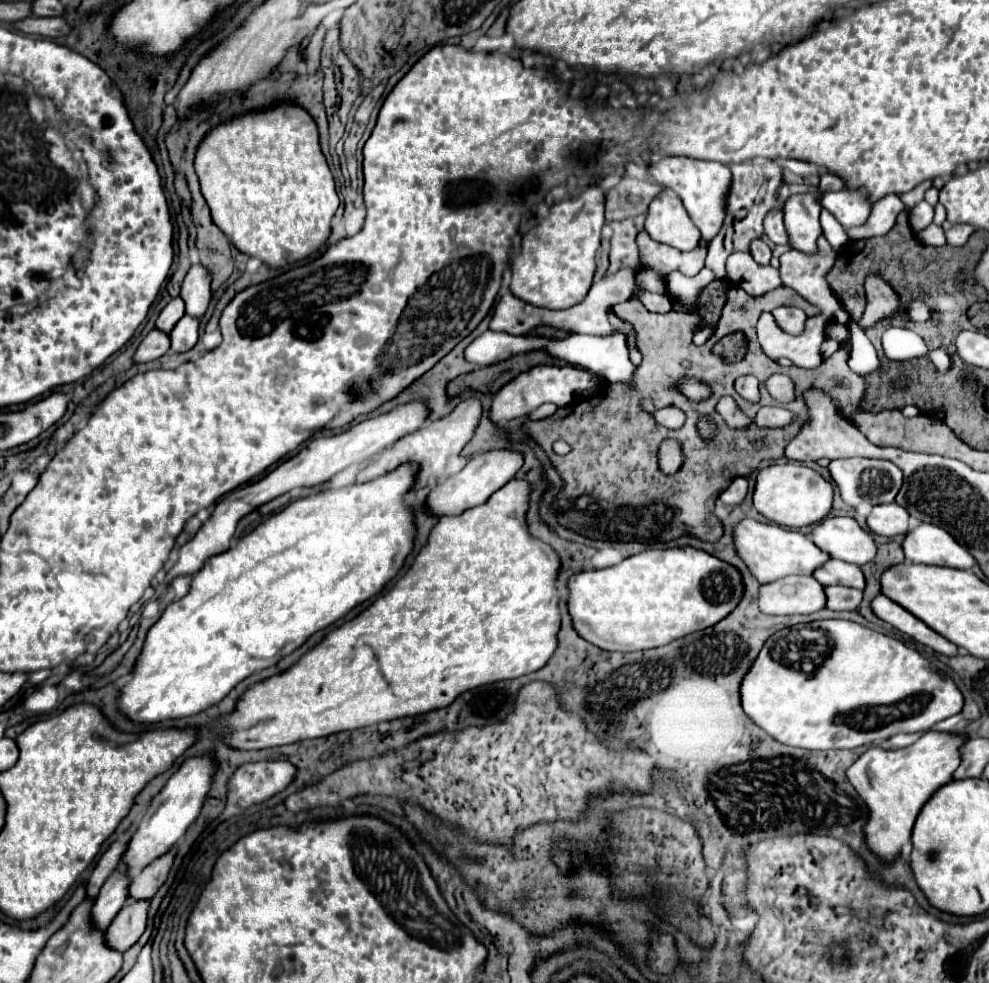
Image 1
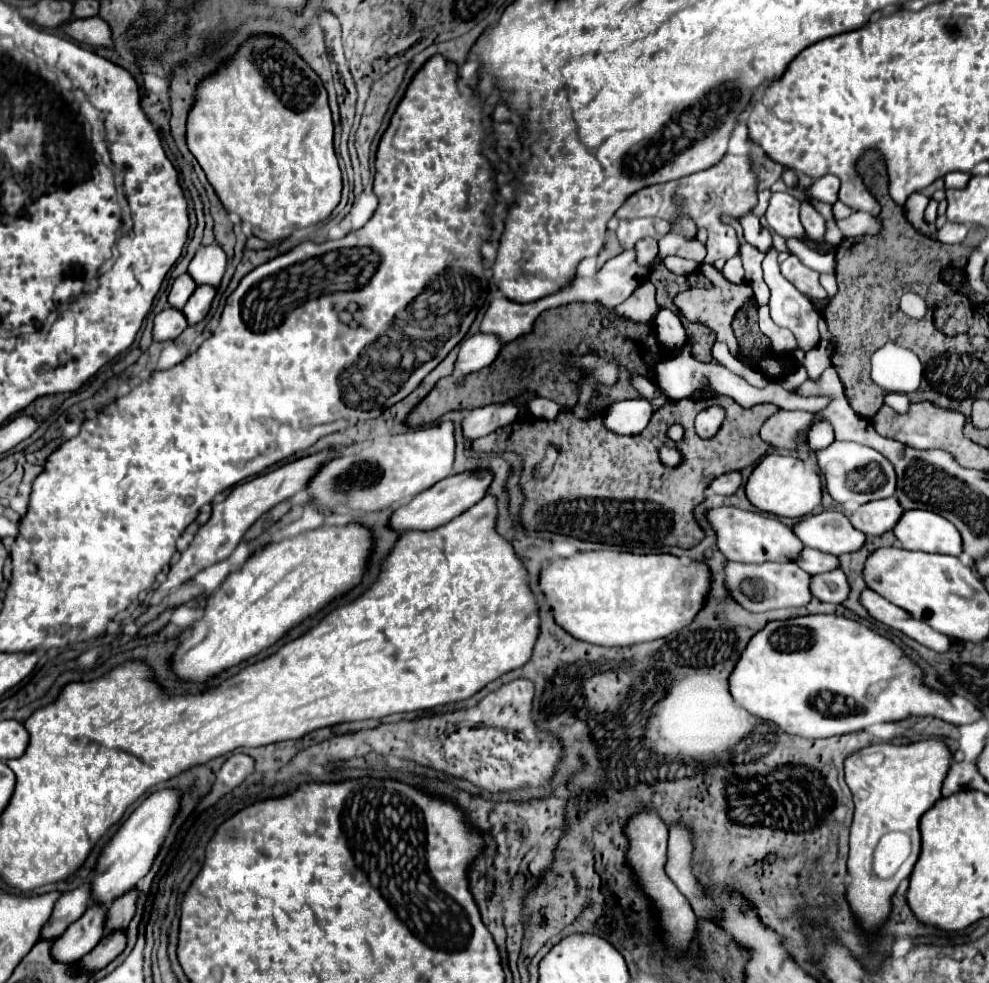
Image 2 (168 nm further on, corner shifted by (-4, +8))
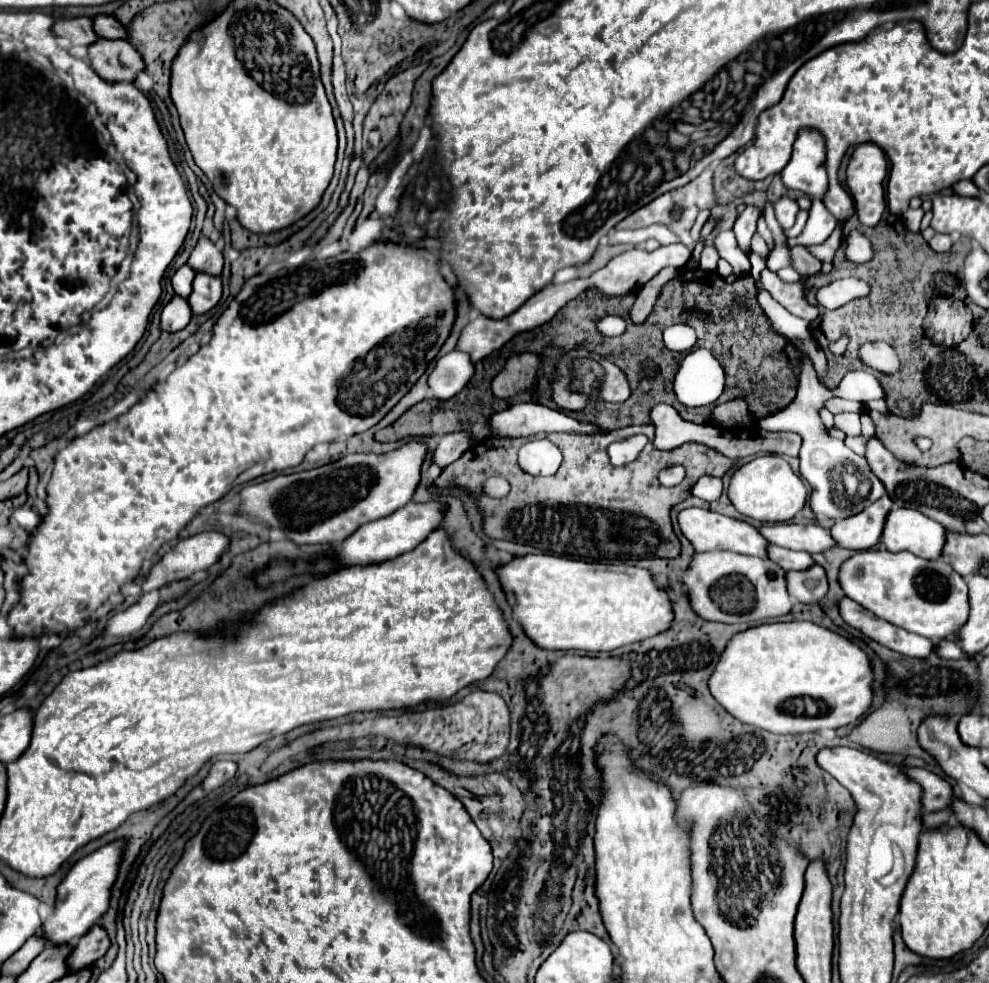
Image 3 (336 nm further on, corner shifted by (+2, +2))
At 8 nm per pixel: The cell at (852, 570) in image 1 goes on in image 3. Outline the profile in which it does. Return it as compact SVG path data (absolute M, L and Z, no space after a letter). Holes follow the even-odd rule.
M774 547L768 551L768 557L774 559L784 571L802 571L808 569L810 565L814 565L814 559L808 553L796 553L790 549L782 549L782 547Z

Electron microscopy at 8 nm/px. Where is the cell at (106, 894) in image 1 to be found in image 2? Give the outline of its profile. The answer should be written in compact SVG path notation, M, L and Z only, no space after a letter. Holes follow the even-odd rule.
M92 905L50 947L56 963L74 963L92 951L104 937L104 907Z

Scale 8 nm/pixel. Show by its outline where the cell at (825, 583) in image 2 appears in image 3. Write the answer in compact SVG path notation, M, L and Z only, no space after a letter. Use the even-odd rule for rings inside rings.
M820 565L810 567L808 571L788 571L788 593L798 603L818 603L828 593L826 571Z

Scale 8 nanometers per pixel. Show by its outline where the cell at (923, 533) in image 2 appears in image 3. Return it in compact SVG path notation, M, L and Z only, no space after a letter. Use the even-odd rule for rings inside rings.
M894 509L886 517L882 543L888 551L910 551L924 559L938 559L946 545L946 529L914 509Z

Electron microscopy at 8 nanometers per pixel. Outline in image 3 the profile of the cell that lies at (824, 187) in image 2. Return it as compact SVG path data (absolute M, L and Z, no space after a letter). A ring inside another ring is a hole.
M818 131L798 133L792 159L780 175L788 189L798 189L812 199L824 199L828 177L824 169L824 139Z

